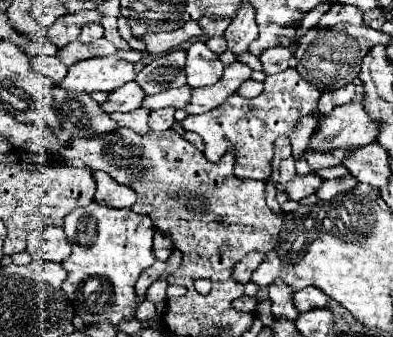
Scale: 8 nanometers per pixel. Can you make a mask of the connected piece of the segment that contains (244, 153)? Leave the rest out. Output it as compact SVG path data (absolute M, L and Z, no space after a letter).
M289 67L281 73L267 75L265 89L261 95L253 99L245 99L237 93L227 97L217 109L211 109L203 115L187 115L181 125L187 131L195 131L205 141L205 157L213 163L217 163L227 149L237 149L237 163L235 163L235 175L241 179L259 179L267 181L271 173L271 160L275 139L279 137L291 137L291 133L297 129L297 121L303 117L313 117L313 111L317 111L319 101L319 89L305 79L299 77L299 73Z

